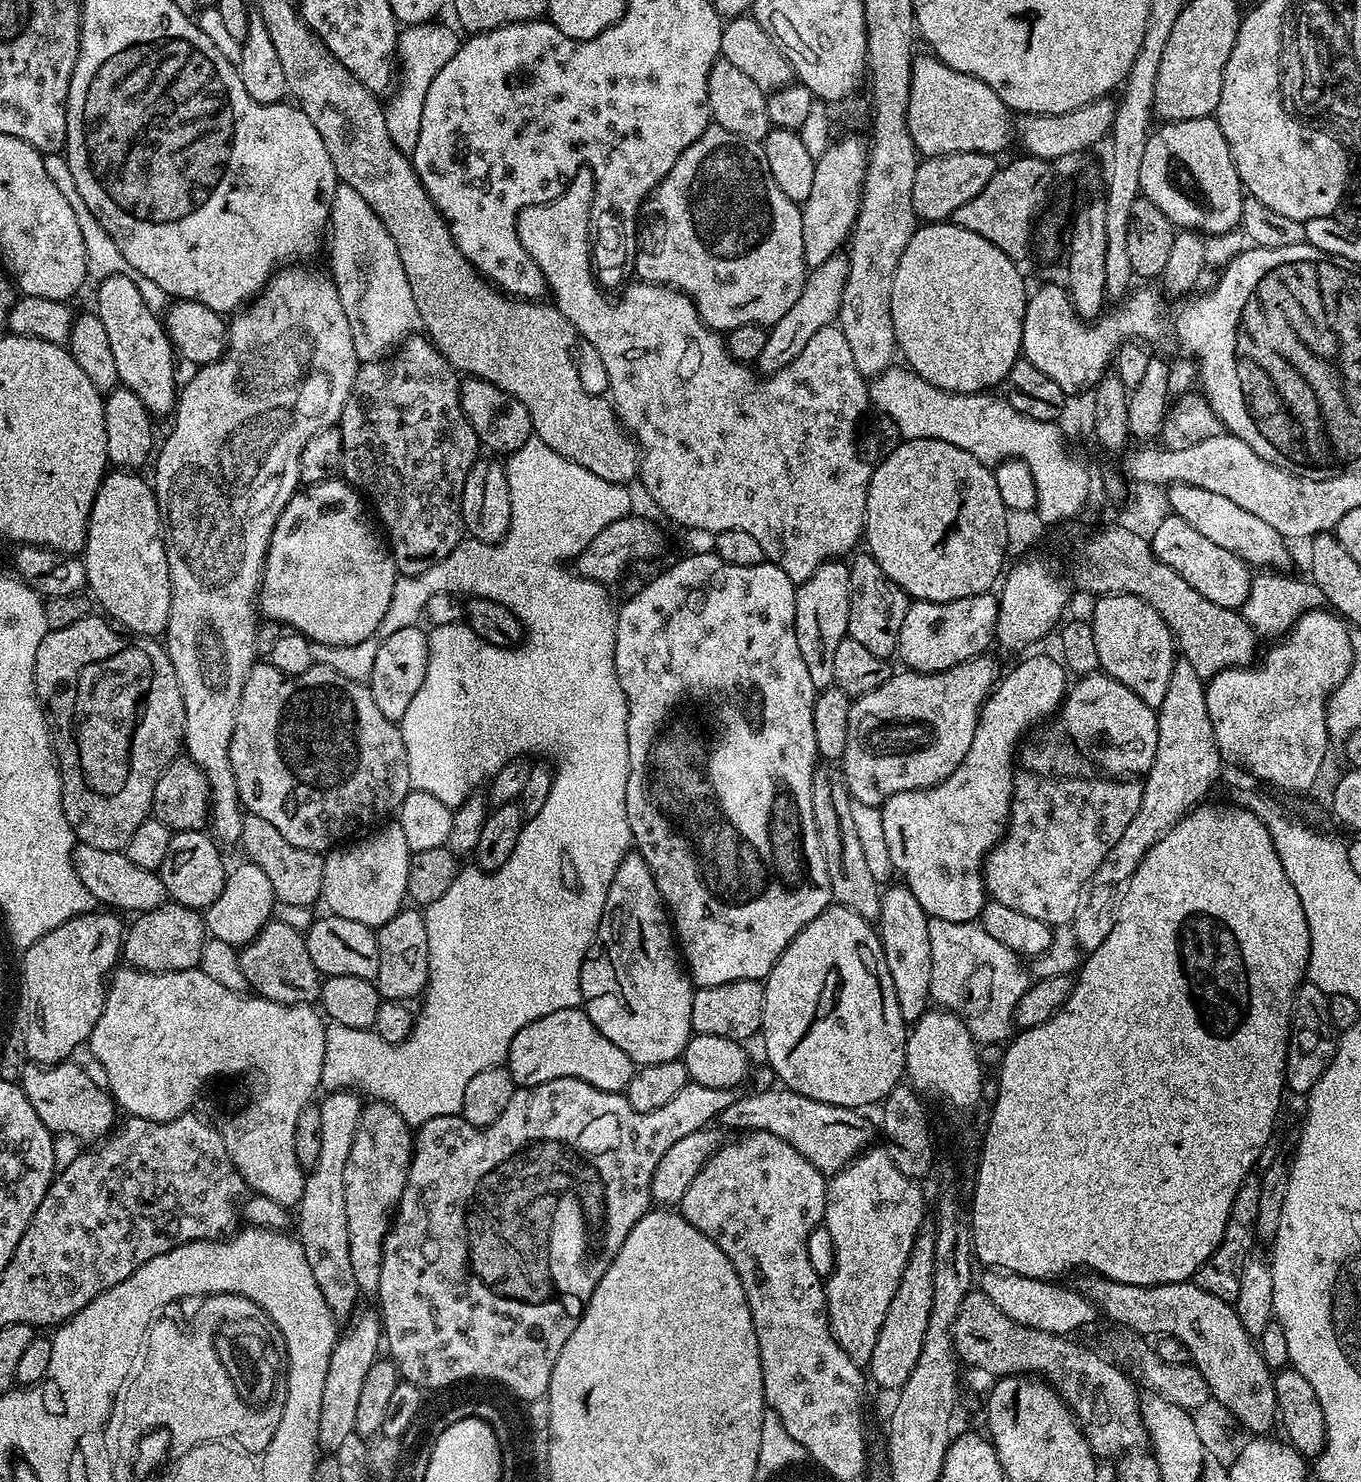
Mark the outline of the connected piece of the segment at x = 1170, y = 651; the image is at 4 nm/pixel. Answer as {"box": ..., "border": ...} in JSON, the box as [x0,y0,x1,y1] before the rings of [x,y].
{"box":[1090,596,1178,710],"border":[[[1101,596],[1095,601],[1092,608],[1090,623],[1094,630],[1094,643],[1098,650],[1098,662],[1100,671],[1105,676],[1122,682],[1122,686],[1130,686],[1146,706],[1159,710],[1162,706],[1162,698],[1166,698],[1166,686],[1170,686],[1170,674],[1174,670],[1178,659],[1176,641],[1172,638],[1172,631],[1166,626],[1162,614],[1154,610],[1142,598],[1137,596]]]}

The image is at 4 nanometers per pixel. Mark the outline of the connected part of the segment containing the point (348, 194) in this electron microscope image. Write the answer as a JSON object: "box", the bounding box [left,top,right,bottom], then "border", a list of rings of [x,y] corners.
{"box":[329,183,421,362],"border":[[[341,183],[336,187],[331,204],[329,242],[329,273],[334,277],[338,298],[342,298],[346,322],[350,322],[356,359],[360,362],[383,360],[421,327],[414,294],[410,294],[410,282],[406,270],[402,270],[402,258],[398,258],[398,246],[394,246],[394,238],[384,231],[382,222],[358,192]]]}

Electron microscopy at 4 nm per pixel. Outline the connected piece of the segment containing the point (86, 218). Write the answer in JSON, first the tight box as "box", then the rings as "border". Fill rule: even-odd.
{"box":[44,155,170,313],"border":[[[45,155],[44,165],[46,166],[46,174],[50,174],[50,182],[54,182],[54,186],[58,186],[58,190],[62,190],[66,202],[70,202],[70,210],[74,210],[74,214],[78,218],[78,231],[82,233],[82,246],[86,246],[86,266],[89,277],[96,282],[111,276],[130,278],[130,282],[134,282],[134,286],[138,286],[142,298],[146,298],[146,306],[150,306],[150,310],[154,313],[163,313],[169,307],[170,297],[164,293],[162,286],[150,282],[150,278],[138,274],[138,270],[134,270],[134,266],[130,266],[130,261],[122,255],[122,250],[118,250],[118,242],[114,242],[114,238],[110,238],[110,234],[106,234],[102,222],[98,222],[98,218],[94,218],[94,214],[90,214],[90,206],[86,206],[82,194],[78,194],[78,185],[74,182],[74,174],[70,174],[67,155]]]}

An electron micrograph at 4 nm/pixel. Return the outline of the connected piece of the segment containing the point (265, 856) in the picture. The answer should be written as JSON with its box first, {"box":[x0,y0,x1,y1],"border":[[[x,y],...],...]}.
{"box":[238,814,324,909],"border":[[[251,814],[245,815],[238,844],[244,847],[244,856],[270,878],[277,901],[311,909],[315,900],[317,903],[321,899],[324,873],[324,856],[321,853],[290,846],[290,842],[270,826],[270,822]]]}

